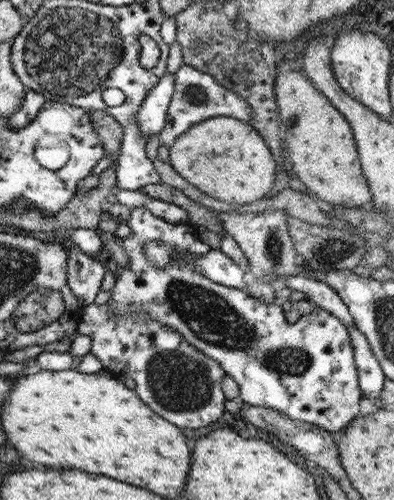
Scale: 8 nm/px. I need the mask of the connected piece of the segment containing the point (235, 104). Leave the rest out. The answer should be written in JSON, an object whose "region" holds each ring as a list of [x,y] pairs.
{"region":[[[183,63],[175,73],[175,90],[167,109],[166,125],[159,133],[160,143],[170,147],[190,127],[214,116],[226,115],[250,123],[252,110],[242,96],[226,89],[210,74]]]}

